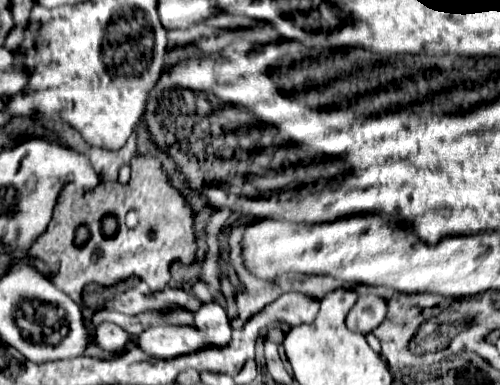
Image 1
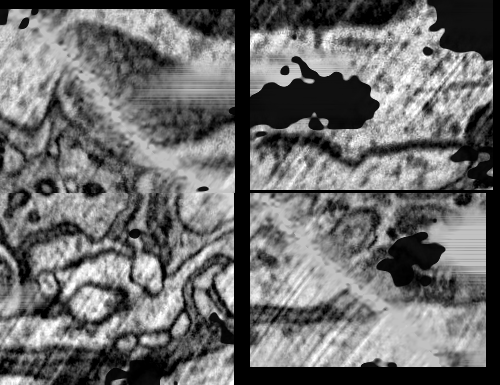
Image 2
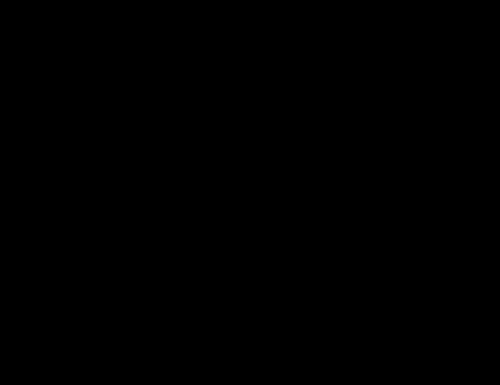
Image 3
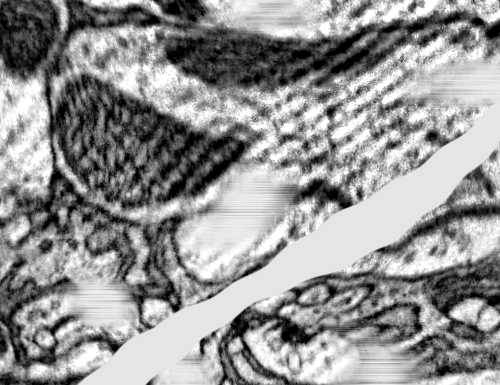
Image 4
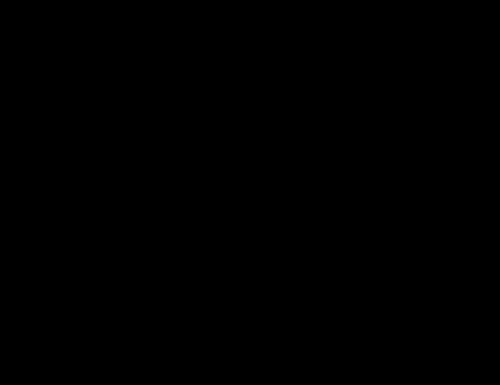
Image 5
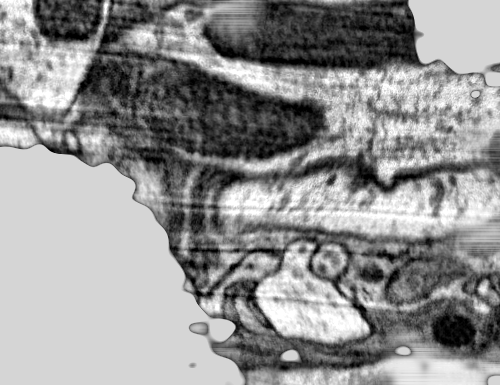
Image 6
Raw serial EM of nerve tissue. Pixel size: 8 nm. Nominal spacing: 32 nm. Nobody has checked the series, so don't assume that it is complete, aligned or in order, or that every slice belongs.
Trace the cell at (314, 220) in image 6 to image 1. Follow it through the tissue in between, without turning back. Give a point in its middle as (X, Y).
(363, 249)

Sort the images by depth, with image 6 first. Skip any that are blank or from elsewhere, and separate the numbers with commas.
6, 1, 2, 4

